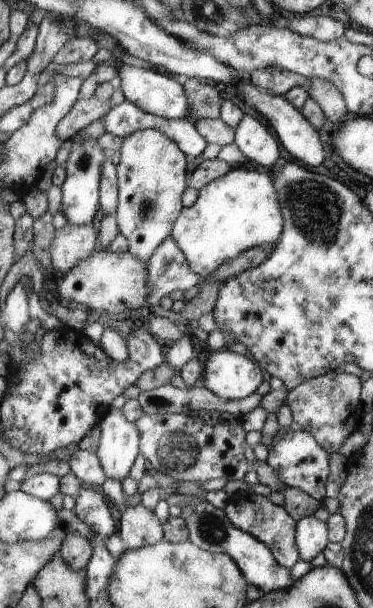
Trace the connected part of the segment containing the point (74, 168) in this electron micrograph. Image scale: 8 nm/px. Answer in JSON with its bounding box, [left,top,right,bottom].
[60,139,106,226]

